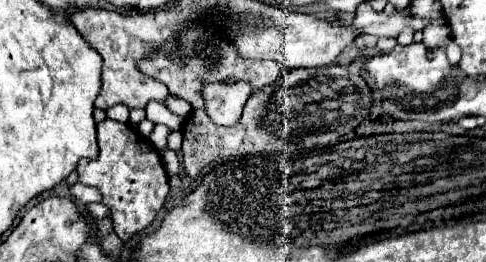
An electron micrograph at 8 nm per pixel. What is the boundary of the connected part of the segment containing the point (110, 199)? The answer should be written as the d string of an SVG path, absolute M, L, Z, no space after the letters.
M106 118L96 126L96 130L100 156L96 160L83 158L78 162L78 182L96 188L102 194L102 204L110 210L114 232L122 240L128 240L156 218L170 192L168 176L160 164L160 154L154 150L150 140L144 136L140 138L128 124Z

